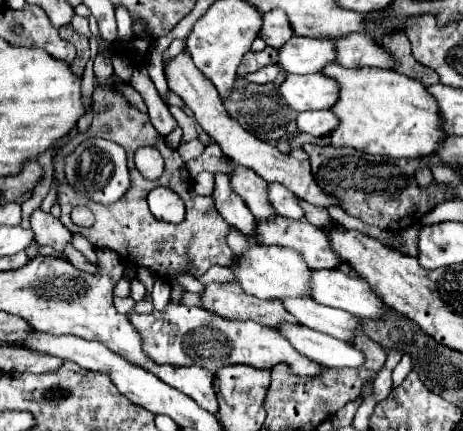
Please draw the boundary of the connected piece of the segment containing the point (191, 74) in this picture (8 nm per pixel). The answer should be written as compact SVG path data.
M180 53L180 55L176 55L176 59L166 61L164 63L164 73L166 73L166 81L168 81L170 91L174 91L194 111L194 117L200 123L200 127L220 145L220 149L228 157L232 157L232 161L236 161L244 167L250 167L252 171L256 171L256 175L260 175L268 183L282 183L286 189L296 193L300 199L306 199L308 203L312 203L316 207L336 205L336 199L332 199L332 195L324 193L316 185L316 181L312 179L308 161L298 161L290 155L280 153L276 147L268 145L266 141L260 141L256 135L252 135L244 127L240 127L240 123L230 119L230 115L226 113L224 105L220 101L220 95L218 95L216 87L202 75L200 69L196 69L196 65L192 63L188 53Z

